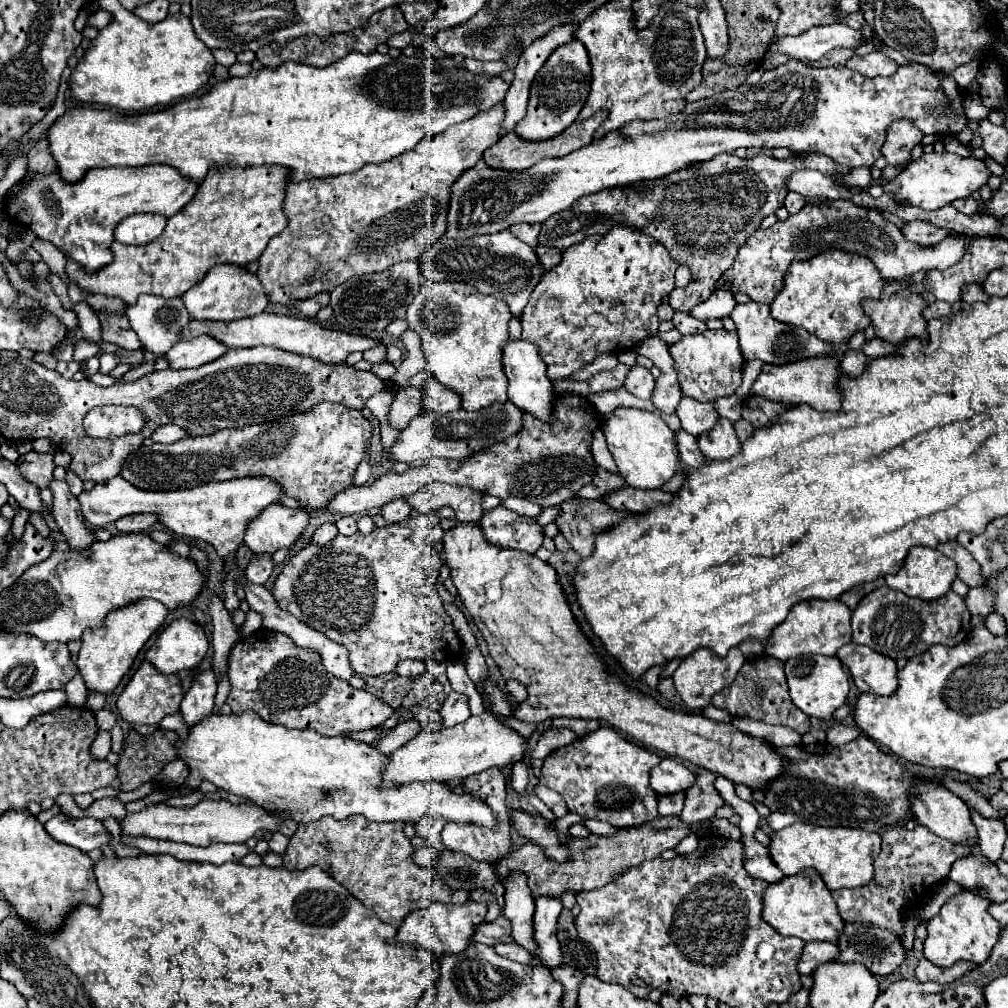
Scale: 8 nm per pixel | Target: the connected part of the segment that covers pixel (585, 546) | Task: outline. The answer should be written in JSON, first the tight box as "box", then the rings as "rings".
{"box":[555,498,633,558],"rings":[[[571,498],[559,504],[559,514],[555,524],[565,540],[571,544],[573,550],[581,554],[581,558],[591,556],[595,552],[595,538],[619,524],[621,520],[633,514],[613,510],[605,504],[605,500],[585,500],[585,498]]]}

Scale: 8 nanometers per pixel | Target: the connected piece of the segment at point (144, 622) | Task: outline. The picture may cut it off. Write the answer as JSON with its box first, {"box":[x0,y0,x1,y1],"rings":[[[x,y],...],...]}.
{"box":[77,600,167,694],"rings":[[[143,600],[141,604],[131,604],[129,608],[119,608],[105,620],[103,628],[93,628],[89,632],[83,632],[81,636],[81,650],[77,654],[77,668],[79,674],[87,686],[89,692],[97,694],[111,694],[125,672],[131,668],[137,652],[145,646],[145,642],[151,638],[151,634],[163,624],[167,616],[167,608],[157,604],[157,600]]]}

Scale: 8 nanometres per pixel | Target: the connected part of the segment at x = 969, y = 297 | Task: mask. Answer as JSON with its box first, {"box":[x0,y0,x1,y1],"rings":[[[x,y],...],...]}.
{"box":[963,284,989,304],"rings":[[[971,284],[969,288],[965,288],[965,296],[963,296],[963,302],[965,304],[973,304],[973,302],[987,302],[989,300],[989,296],[985,294],[985,290],[983,290],[983,286],[979,284]]]}

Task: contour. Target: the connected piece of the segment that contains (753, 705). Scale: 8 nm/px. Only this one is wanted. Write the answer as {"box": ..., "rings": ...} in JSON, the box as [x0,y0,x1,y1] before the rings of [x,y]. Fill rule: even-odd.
{"box":[723,656,811,734],"rings":[[[759,656],[759,658],[747,660],[743,664],[737,678],[723,694],[723,708],[731,716],[753,718],[753,720],[761,720],[761,722],[767,722],[773,726],[787,726],[787,728],[797,730],[799,734],[805,734],[811,730],[809,716],[805,716],[805,712],[801,712],[797,706],[793,706],[793,700],[787,690],[787,678],[783,672],[783,664],[769,656]],[[757,686],[763,686],[763,696],[755,694]]]}

